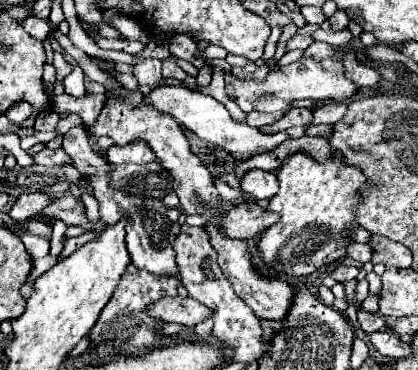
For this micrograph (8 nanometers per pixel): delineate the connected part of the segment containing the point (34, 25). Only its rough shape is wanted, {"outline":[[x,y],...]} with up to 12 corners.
{"outline":[[26,18],[24,30],[38,40],[46,40],[50,24],[46,20]]}

